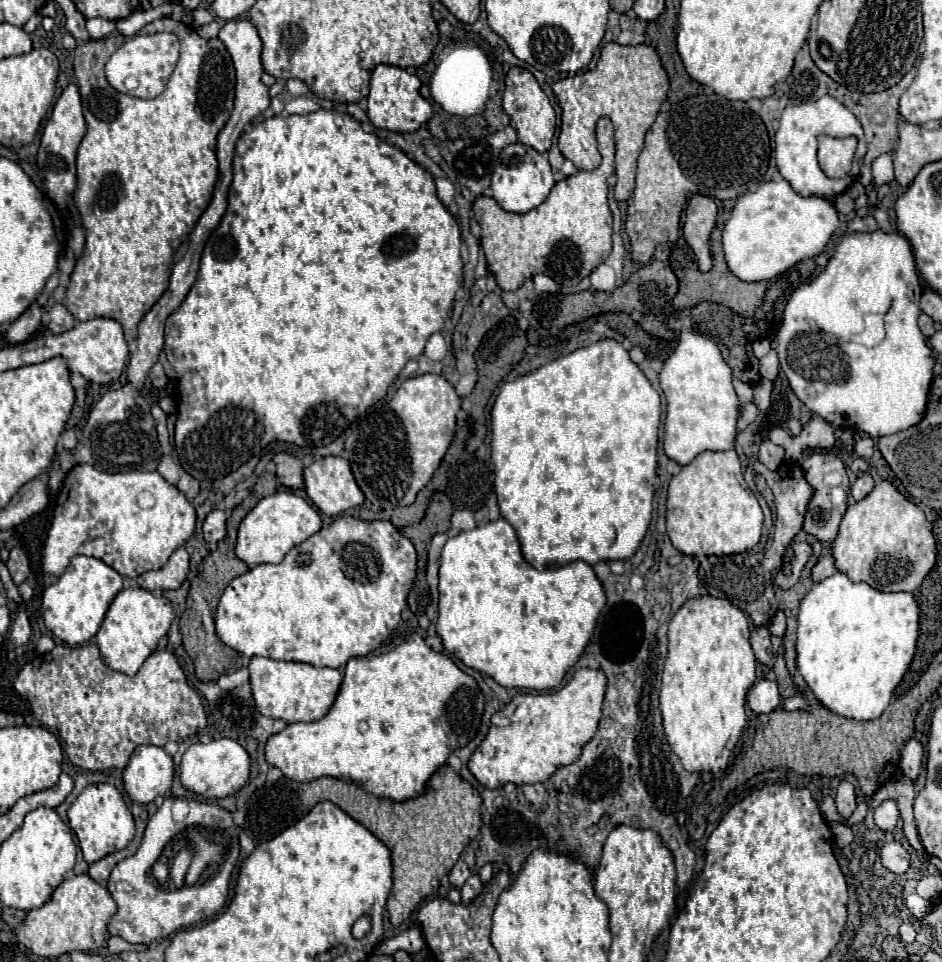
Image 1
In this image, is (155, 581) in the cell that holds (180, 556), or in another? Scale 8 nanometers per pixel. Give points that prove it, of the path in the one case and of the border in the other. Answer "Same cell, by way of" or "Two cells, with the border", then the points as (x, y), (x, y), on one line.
Same cell, by way of (167, 570)

